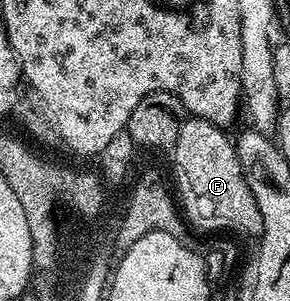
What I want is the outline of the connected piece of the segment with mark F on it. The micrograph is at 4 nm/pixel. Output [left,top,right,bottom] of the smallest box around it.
[173,119,263,238]

